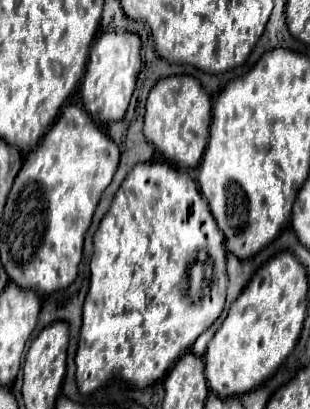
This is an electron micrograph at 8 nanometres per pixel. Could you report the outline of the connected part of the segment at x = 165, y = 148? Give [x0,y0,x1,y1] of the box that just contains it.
[143,76,211,168]

